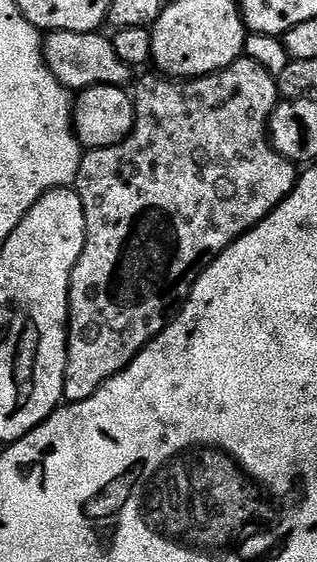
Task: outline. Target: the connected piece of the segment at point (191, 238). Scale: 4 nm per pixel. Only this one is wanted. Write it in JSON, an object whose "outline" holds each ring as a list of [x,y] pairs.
{"outline":[[[244,55],[239,61],[230,63],[230,67],[219,69],[216,73],[207,73],[205,77],[173,79],[163,75],[151,76],[137,83],[136,93],[134,89],[136,118],[130,135],[114,147],[89,149],[80,158],[74,188],[82,199],[82,211],[86,215],[86,243],[82,247],[82,255],[78,255],[68,292],[68,366],[64,376],[64,401],[68,403],[90,399],[98,387],[122,372],[177,316],[180,306],[187,301],[204,268],[215,257],[222,255],[222,251],[230,248],[243,233],[249,233],[259,221],[265,221],[291,195],[298,180],[297,166],[278,155],[268,136],[268,123],[272,120],[272,113],[281,96],[280,90],[276,88],[276,77],[264,67]]]}

